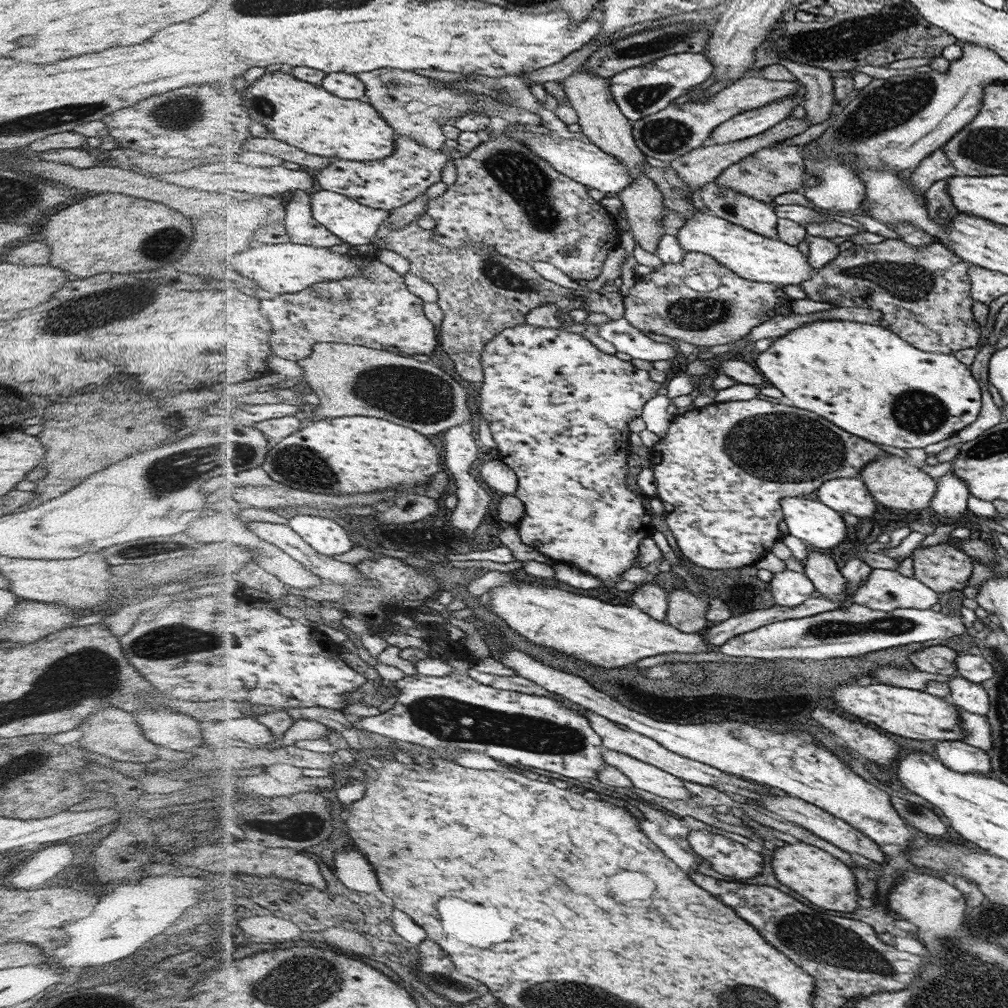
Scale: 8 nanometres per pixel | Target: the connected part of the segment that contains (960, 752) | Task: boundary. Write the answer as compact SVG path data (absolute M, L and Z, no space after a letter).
M963 740L934 742L938 760L946 764L948 768L954 768L954 772L974 772L992 775L992 764L989 754L966 744Z

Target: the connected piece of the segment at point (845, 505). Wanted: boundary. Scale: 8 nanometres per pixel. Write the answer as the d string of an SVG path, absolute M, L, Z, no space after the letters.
M837 478L822 483L818 488L818 501L837 509L838 512L851 514L858 519L872 518L876 514L876 502L870 496L865 481L854 478Z

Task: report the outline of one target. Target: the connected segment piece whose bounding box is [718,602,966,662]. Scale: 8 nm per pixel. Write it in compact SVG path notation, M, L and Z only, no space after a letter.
M852 602L847 608L821 612L806 618L773 622L732 636L728 642L718 647L718 652L734 658L796 658L801 661L809 658L817 662L826 658L860 657L867 652L926 640L943 640L944 643L949 643L954 636L962 636L964 632L966 626L960 615L951 616L941 611L917 608L896 608L892 612L882 612Z

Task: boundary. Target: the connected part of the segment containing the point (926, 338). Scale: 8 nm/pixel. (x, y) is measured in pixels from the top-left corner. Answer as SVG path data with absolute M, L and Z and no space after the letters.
M884 239L880 244L872 246L854 246L830 261L826 266L813 272L813 278L801 286L810 300L820 301L820 290L826 284L838 284L845 299L840 306L852 306L850 299L862 298L862 307L880 311L880 325L891 329L898 336L909 341L924 351L937 353L955 353L963 348L974 348L980 340L980 324L974 322L972 316L972 298L970 298L970 264L962 257L950 251L946 245L934 242L926 248L914 248L900 239Z

